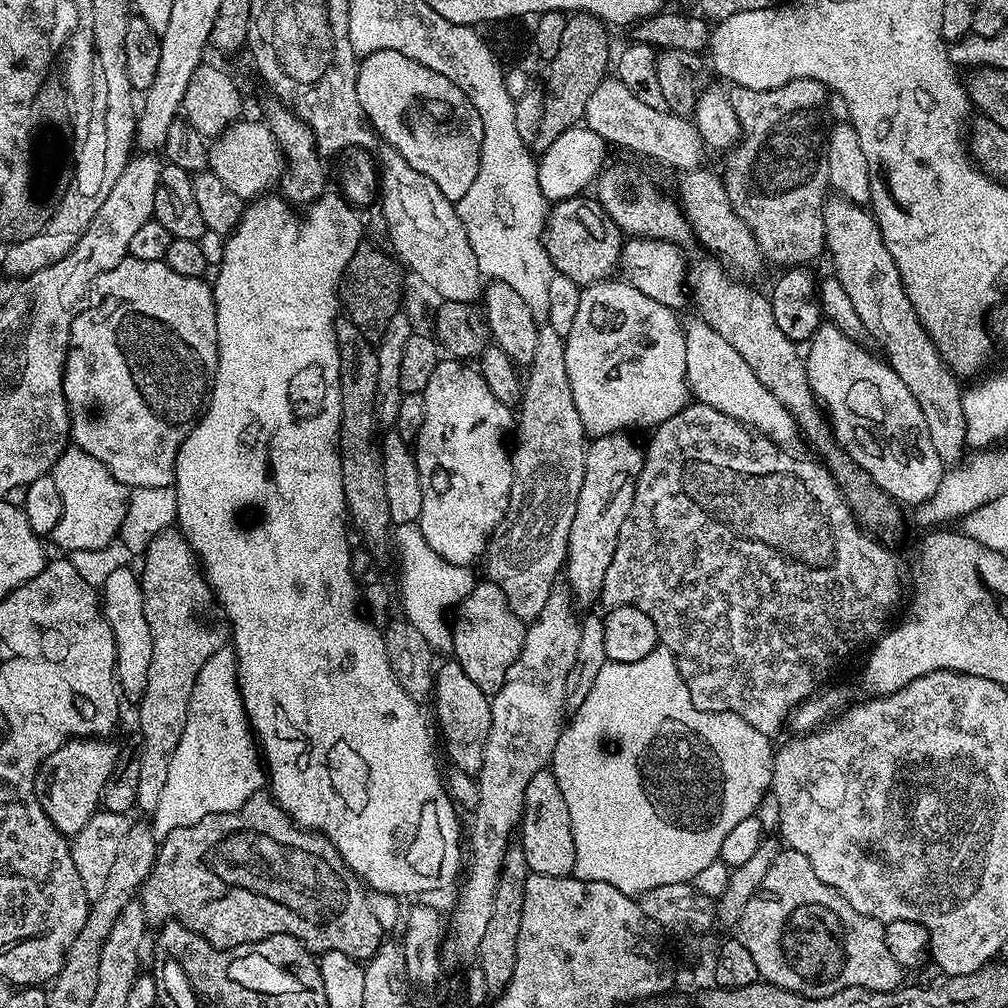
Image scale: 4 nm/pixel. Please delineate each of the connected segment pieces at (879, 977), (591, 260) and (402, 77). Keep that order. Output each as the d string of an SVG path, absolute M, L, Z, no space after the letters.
M793 848L780 851L766 878L762 878L762 886L754 898L746 902L738 925L738 939L754 957L754 966L758 966L763 983L810 998L838 994L838 990L847 988L889 992L905 983L906 970L894 962L886 947L884 924L866 914L858 914L858 910L854 910L854 906L850 906L842 894L826 886L826 882L814 874L814 866L810 866L806 854L798 854L798 850Z
M581 194L557 200L549 207L548 220L544 224L544 249L559 275L568 276L581 286L596 286L617 271L625 237L600 201L586 197Z
M378 50L359 61L356 89L375 135L384 136L383 143L398 150L430 182L450 182L448 164L480 164L482 118L474 110L474 102L450 78L442 78L430 66L414 62L398 50Z

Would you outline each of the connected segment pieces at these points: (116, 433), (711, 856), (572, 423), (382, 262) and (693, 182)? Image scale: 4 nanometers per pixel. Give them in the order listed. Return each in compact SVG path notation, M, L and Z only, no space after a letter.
M127 255L114 270L106 270L98 274L92 284L92 291L88 293L87 301L80 313L74 318L70 326L70 342L68 343L68 357L64 363L64 397L68 403L68 414L72 421L70 440L75 447L86 454L98 458L112 472L112 476L131 490L138 487L173 487L176 479L176 455L182 442L196 427L206 401L212 391L212 383L216 377L218 366L218 322L216 321L216 297L213 289L204 285L201 278L185 278L170 270L170 266L163 260L142 262L138 258Z
M657 646L654 650L650 650L650 654L646 654L646 658L638 658L638 662L609 662L602 666L602 670L598 673L598 679L594 682L594 686L590 689L590 694L586 698L586 702L582 702L582 706L578 706L578 710L571 713L570 719L565 723L560 737L558 738L558 746L554 746L554 754L552 755L552 763L550 771L556 775L556 781L562 790L562 798L566 798L566 807L570 809L570 826L574 830L574 858L576 859L575 875L579 880L601 880L602 882L610 882L610 886L614 886L618 890L622 890L622 894L638 898L646 890L654 890L655 888L665 888L668 884L674 882L682 882L687 884L692 882L696 874L701 873L714 861L719 860L720 851L722 850L722 842L726 839L726 834L730 834L730 830L734 830L734 826L738 826L738 822L742 822L742 818L750 818L757 815L760 803L763 802L764 796L769 795L772 787L772 762L774 759L774 744L769 737L763 736L758 730L754 730L754 726L750 726L750 722L746 722L738 714L733 712L703 712L694 706L694 702L690 698L690 690L686 686L686 682L682 678L682 674L676 665L676 656L671 650L663 646Z
M547 322L538 327L538 342L534 358L527 369L522 384L522 399L518 405L518 419L515 421L516 448L511 449L512 485L508 509L499 526L488 539L487 579L492 580L506 594L510 610L518 618L530 622L542 614L546 598L550 598L552 585L557 583L556 571L565 567L568 559L570 526L574 522L574 510L578 510L578 493L582 491L582 474L586 466L586 433L578 406L574 406L574 394L570 390L570 378L566 374L566 346L564 336Z
M368 242L361 243L360 249L352 253L344 278L340 281L338 300L343 311L344 308L348 311L345 312L347 319L352 320L360 333L373 342L379 342L382 334L386 334L390 318L394 318L394 314L402 308L400 295L404 292L405 273L397 257L391 251L388 252Z
M706 168L691 169L685 176L685 180L680 184L678 198L693 235L697 236L702 245L714 251L711 253L718 255L730 268L732 266L744 274L756 273L764 266L760 247L746 222L739 218L730 206L723 179Z

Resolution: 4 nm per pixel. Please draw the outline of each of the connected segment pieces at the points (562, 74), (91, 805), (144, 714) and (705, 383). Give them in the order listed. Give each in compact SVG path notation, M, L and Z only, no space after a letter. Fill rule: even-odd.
M578 12L568 16L566 22L566 30L562 33L562 43L558 54L554 54L554 58L547 65L548 68L548 84L544 88L544 104L545 112L538 128L537 136L534 144L537 149L543 150L550 146L550 142L554 142L554 138L558 138L558 134L562 134L568 128L579 125L584 120L584 111L586 110L586 102L590 102L590 94L594 94L594 90L600 85L600 81L605 79L607 70L610 68L610 56L608 60L608 32L603 20L597 16L589 16L587 12Z
M73 738L65 742L50 758L46 758L40 764L40 769L36 771L36 797L50 822L54 822L56 829L66 837L74 837L86 822L101 807L104 787L110 778L110 774L116 765L118 755L117 745L112 745L113 741L108 738Z
M171 526L158 533L143 551L142 559L144 569L139 569L138 575L144 595L146 622L150 622L150 638L154 638L154 658L150 662L150 674L146 674L146 690L138 701L142 767L138 769L136 808L144 811L144 814L151 814L158 806L162 790L166 787L166 774L170 774L170 758L182 738L190 698L196 680L200 677L200 669L207 660L213 659L216 653L225 651L230 640L230 629L228 618L214 599L204 570L183 532Z
M699 318L683 325L684 337L686 338L686 374L688 375L688 387L691 395L699 403L706 406L714 406L714 410L722 410L730 418L747 426L753 433L766 436L775 442L779 448L793 454L803 453L806 448L805 441L800 434L800 427L794 422L790 410L758 382L754 370L746 366L742 354L722 338Z

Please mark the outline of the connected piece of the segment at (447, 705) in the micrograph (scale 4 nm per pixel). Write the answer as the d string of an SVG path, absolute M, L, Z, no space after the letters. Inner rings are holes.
M448 658L444 665L436 668L434 705L440 732L444 735L444 748L448 751L448 764L479 777L482 770L482 754L486 750L486 738L490 734L492 701L489 693L478 690L478 686L466 675L466 670L455 658Z

